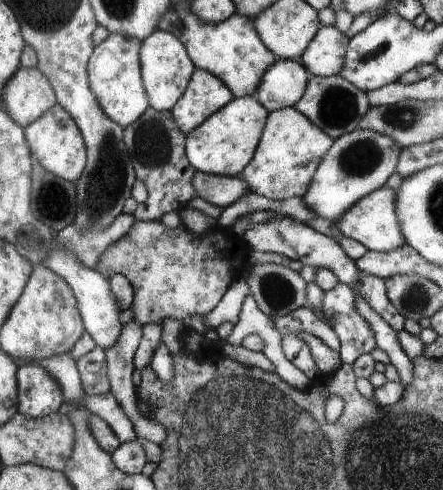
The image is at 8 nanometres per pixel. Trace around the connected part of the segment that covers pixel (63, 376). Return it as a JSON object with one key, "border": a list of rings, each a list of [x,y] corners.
{"border":[[[70,354],[51,357],[35,362],[55,376],[61,385],[65,403],[81,398],[85,393],[80,381],[80,372]]]}

